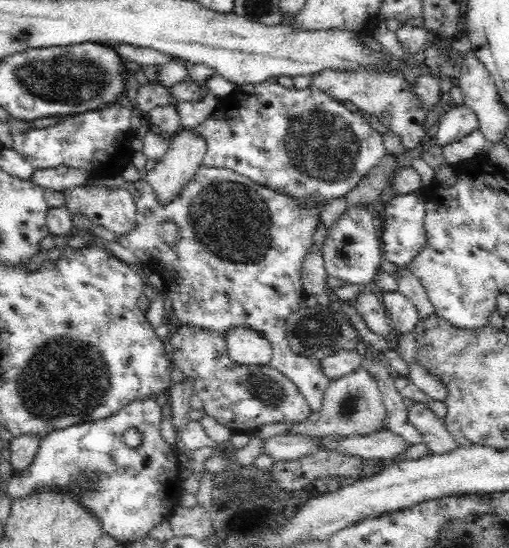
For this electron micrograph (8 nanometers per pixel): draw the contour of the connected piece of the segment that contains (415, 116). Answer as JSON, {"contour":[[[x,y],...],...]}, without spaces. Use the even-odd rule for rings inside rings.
{"contour":[[[321,71],[313,75],[312,83],[321,91],[328,93],[335,101],[347,101],[358,109],[374,115],[389,131],[401,138],[402,145],[409,151],[414,149],[426,136],[424,122],[426,111],[413,92],[411,83],[401,75],[376,75],[374,71]]]}

